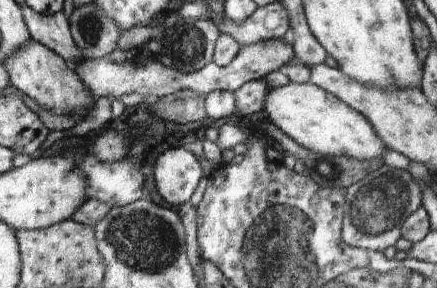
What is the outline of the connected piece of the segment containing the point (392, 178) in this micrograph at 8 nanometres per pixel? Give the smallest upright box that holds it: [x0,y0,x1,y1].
[342,164,421,253]

